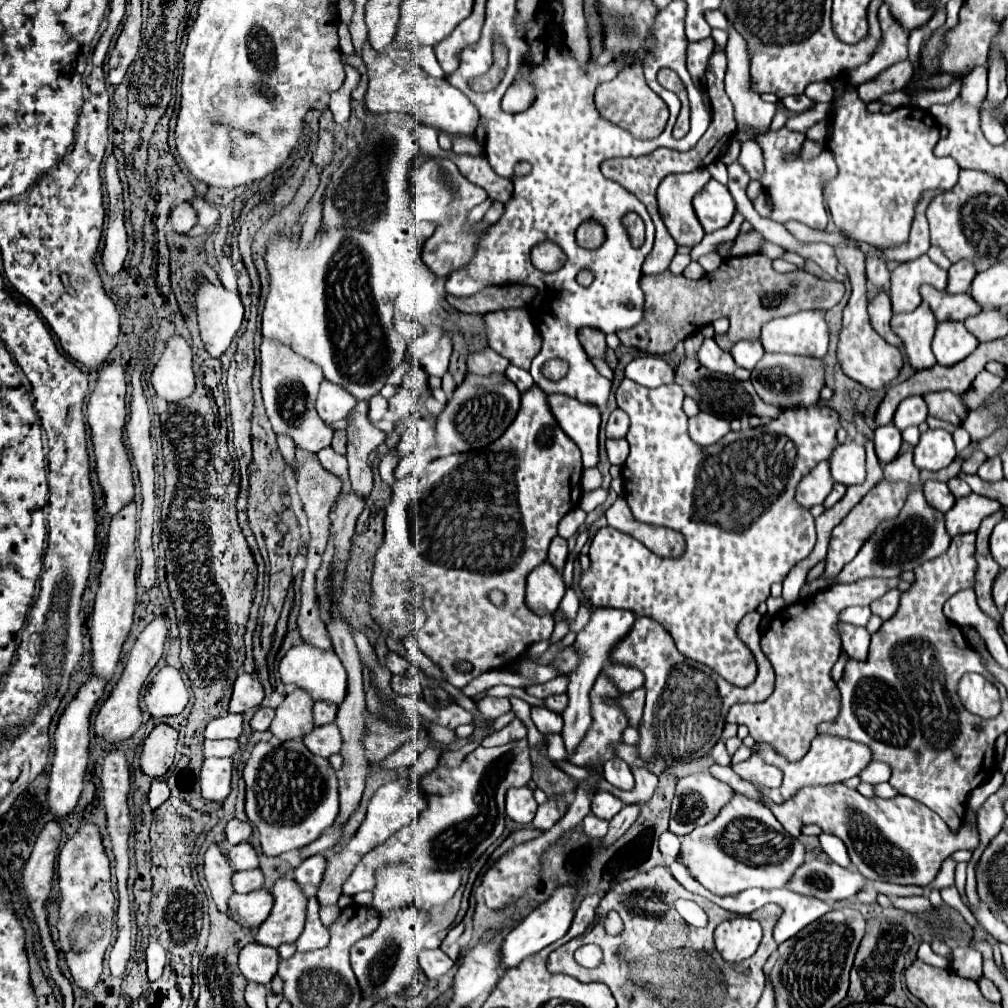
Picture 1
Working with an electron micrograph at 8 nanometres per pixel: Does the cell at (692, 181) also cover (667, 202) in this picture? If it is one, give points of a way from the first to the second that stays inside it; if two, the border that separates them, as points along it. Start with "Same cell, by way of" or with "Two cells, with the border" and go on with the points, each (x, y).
Same cell, by way of (681, 196)

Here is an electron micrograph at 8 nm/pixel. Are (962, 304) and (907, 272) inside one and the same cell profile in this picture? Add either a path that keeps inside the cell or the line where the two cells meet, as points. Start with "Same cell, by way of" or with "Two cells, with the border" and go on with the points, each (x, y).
Two cells, with the border (923, 302), (922, 296), (919, 292), (920, 287), (922, 285), (931, 285), (932, 287), (935, 287), (938, 291), (946, 290)

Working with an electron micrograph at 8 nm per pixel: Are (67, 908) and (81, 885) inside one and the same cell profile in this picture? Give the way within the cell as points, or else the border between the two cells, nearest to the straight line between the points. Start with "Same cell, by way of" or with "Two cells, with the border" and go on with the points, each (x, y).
Same cell, by way of (70, 897)

